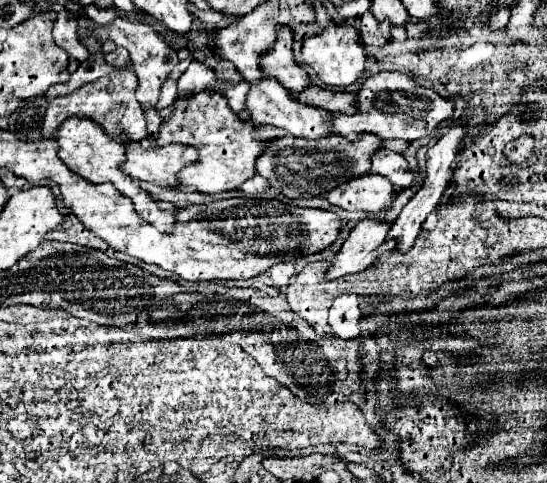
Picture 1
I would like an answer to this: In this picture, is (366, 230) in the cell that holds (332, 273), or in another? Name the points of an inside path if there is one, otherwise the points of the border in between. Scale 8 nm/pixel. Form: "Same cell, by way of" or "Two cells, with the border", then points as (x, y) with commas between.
Same cell, by way of (350, 254)

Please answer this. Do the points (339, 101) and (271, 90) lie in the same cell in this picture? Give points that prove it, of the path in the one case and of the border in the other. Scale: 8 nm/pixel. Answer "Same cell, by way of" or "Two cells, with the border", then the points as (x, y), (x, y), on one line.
Two cells, with the border (294, 95), (298, 102), (301, 102), (302, 104), (308, 106), (315, 106), (316, 108), (328, 110), (328, 112), (332, 113), (333, 115)

